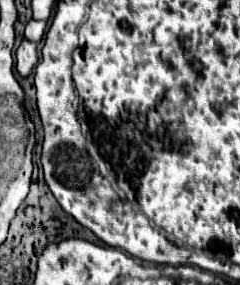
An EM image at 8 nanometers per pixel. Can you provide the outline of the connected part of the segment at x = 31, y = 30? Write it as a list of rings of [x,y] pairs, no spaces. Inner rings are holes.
[[[29,21],[25,27],[25,39],[39,43],[43,33],[45,33],[45,25],[47,25],[45,21]]]

